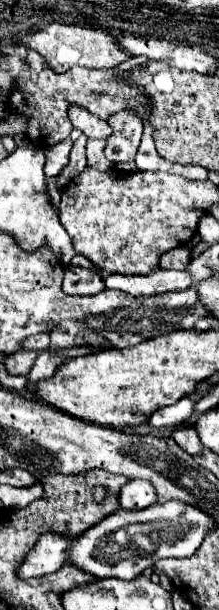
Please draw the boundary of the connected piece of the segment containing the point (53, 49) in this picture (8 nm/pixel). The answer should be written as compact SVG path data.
M50 24L42 32L36 32L24 38L24 44L34 48L54 72L66 72L72 66L86 66L86 68L114 68L120 66L130 58L124 54L120 46L116 46L116 38L106 34L104 30L96 30L90 26L66 26L66 24Z

